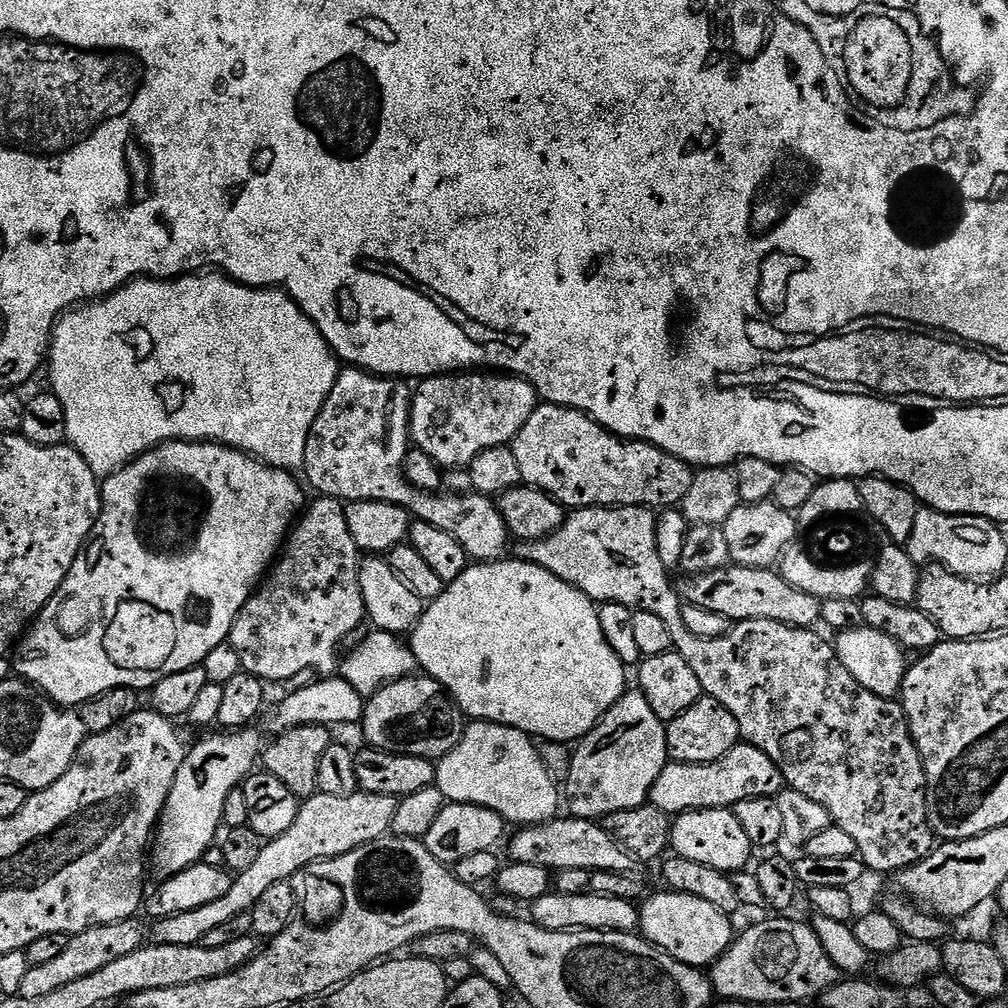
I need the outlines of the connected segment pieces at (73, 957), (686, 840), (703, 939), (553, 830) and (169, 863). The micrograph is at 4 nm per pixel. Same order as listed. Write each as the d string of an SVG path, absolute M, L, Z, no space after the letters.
M133 918L77 932L69 939L65 952L58 954L52 961L45 962L42 966L34 966L28 971L19 995L22 998L42 998L54 990L62 990L62 986L70 986L70 982L78 982L90 974L98 974L102 966L110 966L110 962L115 962L117 958L134 954L134 950L143 948L146 943L146 928L138 921L139 919Z
M711 808L710 810L694 810L682 812L672 822L671 851L682 858L690 858L690 862L702 862L702 866L710 866L719 872L729 874L745 871L753 863L754 849L750 838L742 831L738 818L734 818L731 808Z
M671 890L663 891L657 896L650 897L649 895L639 905L638 928L643 939L653 944L655 948L660 948L666 954L670 954L678 962L689 964L691 968L704 970L715 964L716 959L729 948L734 939L732 924L728 921L731 920L729 913L718 910L710 906L710 902L702 902L702 898L694 898L690 894Z
M553 818L544 824L529 824L521 827L520 832L512 841L509 839L508 852L511 859L515 862L530 862L530 866L542 866L549 870L561 872L562 870L586 870L587 872L632 872L634 861L621 844L614 842L614 838L610 838L607 830L594 820L577 820L575 818L567 818L568 820L560 820L561 818Z
M249 726L243 730L224 730L221 736L208 736L200 740L196 745L187 749L182 766L174 778L174 786L168 795L168 801L160 815L160 823L154 833L154 839L150 845L150 868L157 872L157 877L167 878L186 870L190 866L201 863L206 850L217 843L218 833L221 831L224 819L222 818L222 806L229 796L230 790L241 787L244 781L252 775L254 765L262 756L262 743L255 727Z

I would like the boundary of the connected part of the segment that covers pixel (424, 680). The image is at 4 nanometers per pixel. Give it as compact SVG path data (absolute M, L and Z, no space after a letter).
M413 674L401 680L391 680L375 694L367 697L364 706L364 744L369 748L377 748L379 752L393 752L401 756L410 754L414 758L426 758L433 762L440 761L460 741L462 731L462 713L456 707L455 700L444 691L439 682L427 674Z

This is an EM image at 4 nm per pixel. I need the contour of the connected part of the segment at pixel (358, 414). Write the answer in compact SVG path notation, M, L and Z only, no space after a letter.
M341 367L338 378L334 382L334 390L326 398L326 406L314 418L314 426L310 430L310 438L306 438L306 458L302 476L309 480L320 496L328 496L331 500L351 502L353 500L373 500L396 504L404 508L415 519L430 522L430 526L438 526L438 530L446 530L446 534L454 534L458 542L462 542L462 550L466 550L469 561L495 562L505 555L510 541L510 533L502 518L495 499L471 494L452 496L440 492L423 492L414 487L404 476L404 459L410 451L410 414L412 413L413 389L407 388L405 381L391 376L373 376L362 368Z

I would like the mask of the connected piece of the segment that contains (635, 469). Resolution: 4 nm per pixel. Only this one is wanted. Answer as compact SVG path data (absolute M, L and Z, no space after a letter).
M547 402L537 403L510 447L518 458L523 483L552 496L568 510L674 508L683 505L694 475L691 464L658 446L615 436L584 412Z

